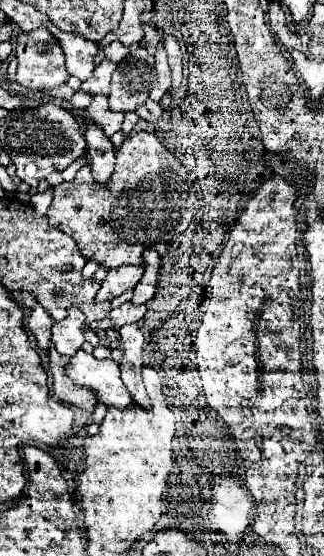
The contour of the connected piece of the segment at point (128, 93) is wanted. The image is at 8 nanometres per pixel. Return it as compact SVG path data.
M131 48L131 54L117 64L111 80L109 108L115 112L133 112L137 106L145 104L155 82L153 56L141 48Z

